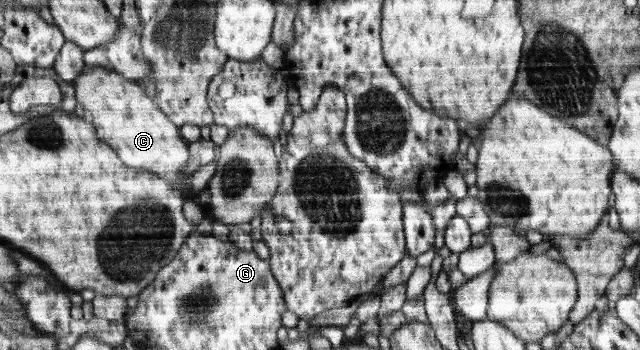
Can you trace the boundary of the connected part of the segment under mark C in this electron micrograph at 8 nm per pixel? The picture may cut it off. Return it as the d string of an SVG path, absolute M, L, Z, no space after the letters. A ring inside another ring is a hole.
M96 67L85 69L85 71L72 83L76 87L76 96L80 105L86 111L88 120L90 120L98 130L98 137L104 143L112 143L112 148L120 153L120 159L128 163L128 167L137 171L152 171L160 178L165 179L172 188L180 185L188 174L184 174L184 167L190 152L188 152L188 143L182 141L179 127L170 119L170 117L158 107L154 100L147 95L143 87L134 81L125 79L122 75L106 69Z

